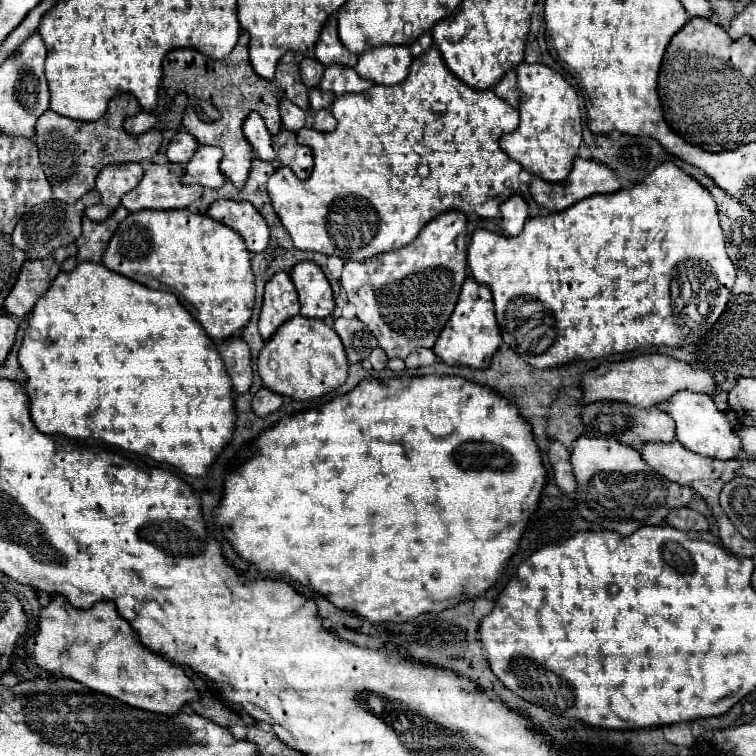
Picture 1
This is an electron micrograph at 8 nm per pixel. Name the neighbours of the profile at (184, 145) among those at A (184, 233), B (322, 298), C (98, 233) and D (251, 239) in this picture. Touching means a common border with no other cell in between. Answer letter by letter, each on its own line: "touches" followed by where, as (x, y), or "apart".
A: apart
B: apart
C: apart
D: apart

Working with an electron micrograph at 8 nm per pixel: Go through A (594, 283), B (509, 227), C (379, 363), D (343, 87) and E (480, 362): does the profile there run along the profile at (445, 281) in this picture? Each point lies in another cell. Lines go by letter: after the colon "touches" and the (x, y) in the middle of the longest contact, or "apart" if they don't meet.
A: touches (466, 255)
B: apart
C: touches (383, 351)
D: apart
E: touches (452, 312)

